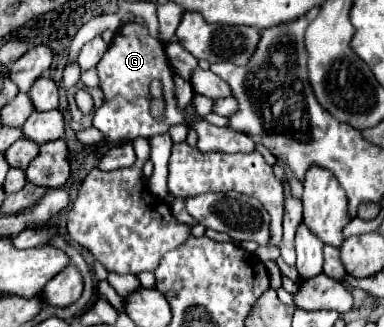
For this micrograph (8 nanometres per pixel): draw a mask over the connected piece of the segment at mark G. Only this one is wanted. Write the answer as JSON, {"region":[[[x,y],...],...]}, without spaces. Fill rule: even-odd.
{"region":[[[126,23],[122,25],[108,51],[98,63],[98,75],[100,75],[100,89],[104,93],[104,103],[94,111],[94,127],[100,129],[110,143],[118,141],[132,141],[136,137],[154,137],[168,133],[168,127],[164,125],[186,125],[190,127],[192,121],[202,121],[190,103],[186,111],[180,111],[176,105],[174,95],[174,71],[170,67],[170,59],[164,51],[164,45],[148,35],[148,29],[138,23]],[[152,79],[160,79],[164,83],[164,97],[166,97],[166,113],[164,123],[158,123],[150,117],[150,95],[148,85]]]}

